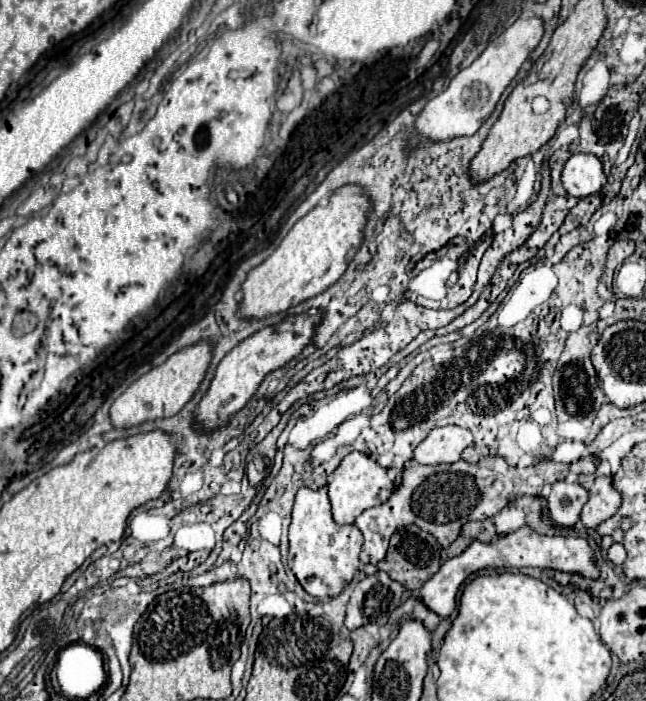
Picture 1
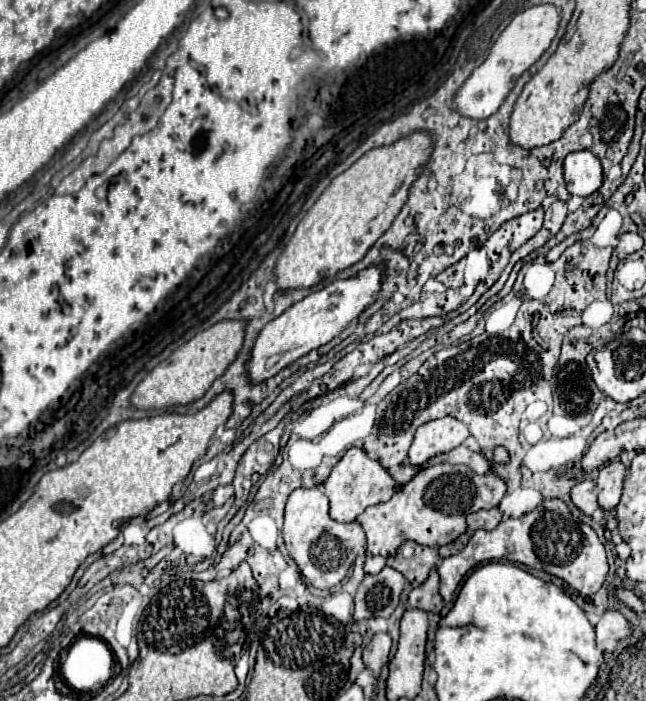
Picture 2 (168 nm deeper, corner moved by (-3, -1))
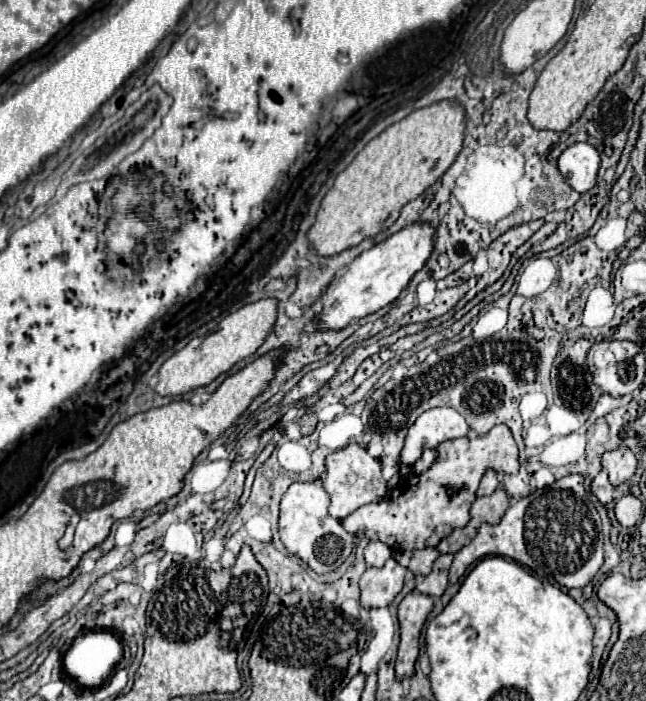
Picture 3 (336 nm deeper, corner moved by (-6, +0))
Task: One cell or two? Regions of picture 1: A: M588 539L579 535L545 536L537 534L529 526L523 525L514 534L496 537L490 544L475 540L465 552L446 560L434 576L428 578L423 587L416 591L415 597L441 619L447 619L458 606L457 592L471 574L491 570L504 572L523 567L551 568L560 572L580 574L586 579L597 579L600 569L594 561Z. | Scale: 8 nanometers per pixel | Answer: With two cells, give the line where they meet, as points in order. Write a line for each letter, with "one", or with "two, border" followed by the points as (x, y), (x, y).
A: one

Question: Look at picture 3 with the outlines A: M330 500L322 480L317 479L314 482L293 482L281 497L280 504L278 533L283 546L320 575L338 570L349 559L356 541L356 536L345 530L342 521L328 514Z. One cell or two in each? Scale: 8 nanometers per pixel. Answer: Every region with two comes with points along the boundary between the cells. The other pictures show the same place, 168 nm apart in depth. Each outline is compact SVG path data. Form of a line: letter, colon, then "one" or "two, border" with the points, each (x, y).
A: one

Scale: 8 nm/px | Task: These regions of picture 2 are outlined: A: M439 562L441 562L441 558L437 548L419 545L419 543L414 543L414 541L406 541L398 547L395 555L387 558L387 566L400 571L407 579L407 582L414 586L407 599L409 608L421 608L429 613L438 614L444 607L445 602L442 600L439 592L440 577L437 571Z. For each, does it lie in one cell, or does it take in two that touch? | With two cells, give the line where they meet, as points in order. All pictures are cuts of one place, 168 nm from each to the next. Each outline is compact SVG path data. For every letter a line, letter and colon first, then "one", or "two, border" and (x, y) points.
A: two, border (436, 566), (429, 571), (428, 576), (423, 581), (414, 586)

